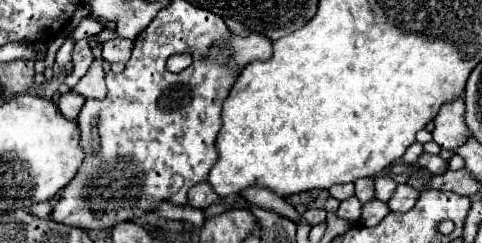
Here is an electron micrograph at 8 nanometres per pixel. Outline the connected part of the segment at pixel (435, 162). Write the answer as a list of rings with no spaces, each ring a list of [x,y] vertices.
[[[422,153],[420,159],[418,159],[418,165],[428,169],[432,175],[440,175],[448,169],[448,163],[440,157],[440,155],[428,155],[428,153]]]

